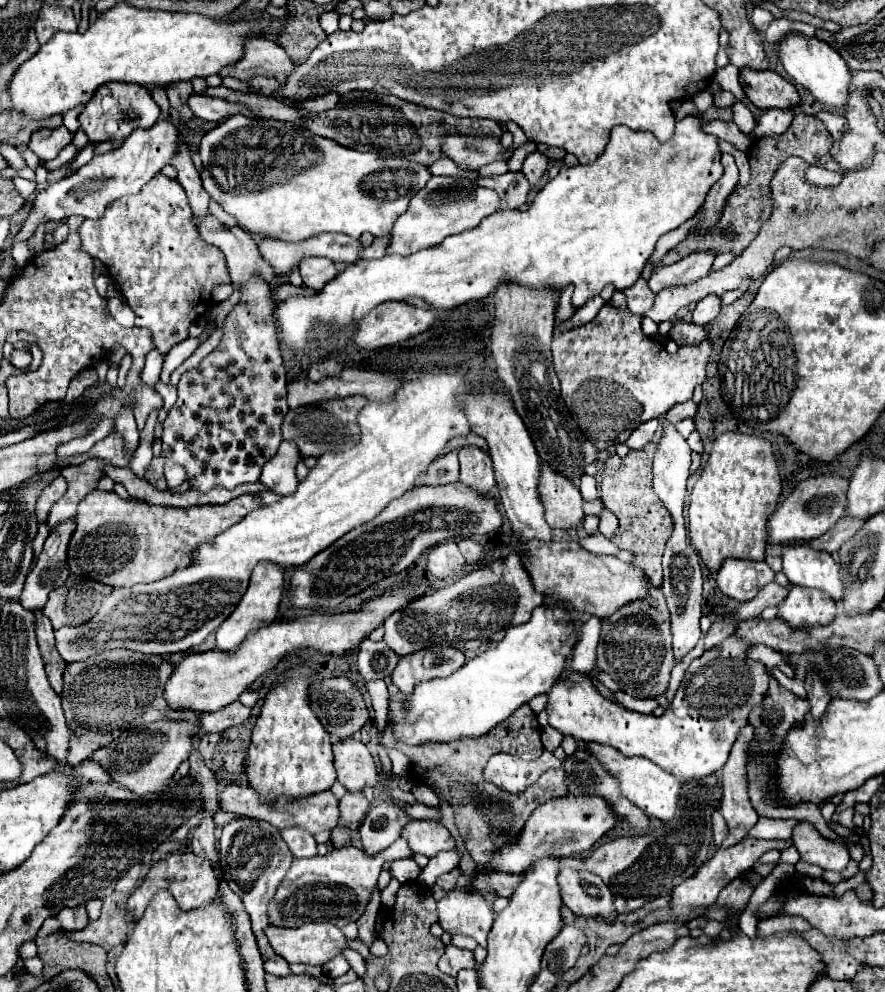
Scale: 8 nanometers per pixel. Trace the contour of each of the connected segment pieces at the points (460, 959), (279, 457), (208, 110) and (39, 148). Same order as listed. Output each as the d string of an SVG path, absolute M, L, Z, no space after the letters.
M446 946L446 952L442 956L442 960L438 962L440 970L444 974L450 974L450 976L456 976L458 970L462 968L474 968L474 954L470 950L462 950L462 948L456 948L456 946Z
M284 440L276 452L276 456L262 468L262 476L260 482L274 494L278 496L288 496L296 492L298 486L298 478L294 474L294 468L300 460L300 452L298 448L294 448L296 444L288 444L288 440Z
M190 94L186 100L188 108L194 112L196 118L206 120L206 122L220 122L226 120L232 114L244 114L244 116L252 116L244 106L240 104L230 104L226 100L220 98L210 98L204 94Z
M60 126L60 128L42 128L36 130L28 142L28 148L40 158L40 160L54 160L58 152L72 142L72 134Z

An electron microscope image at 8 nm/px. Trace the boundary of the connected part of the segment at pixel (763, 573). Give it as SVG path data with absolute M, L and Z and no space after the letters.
M728 558L724 560L722 568L716 572L718 588L738 600L750 600L756 596L756 592L774 580L774 570L766 562L754 562L754 560L740 560L740 558Z

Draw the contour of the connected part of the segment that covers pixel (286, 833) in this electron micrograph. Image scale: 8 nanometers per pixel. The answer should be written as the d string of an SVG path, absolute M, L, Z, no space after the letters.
M282 828L280 830L280 836L282 840L288 844L290 852L296 856L296 858L302 858L302 856L314 856L316 854L316 840L310 832L302 830L302 828Z

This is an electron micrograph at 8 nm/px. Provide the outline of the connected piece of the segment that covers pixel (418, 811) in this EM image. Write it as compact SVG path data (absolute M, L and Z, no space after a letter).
M424 804L408 806L406 812L416 820L440 820L442 818L442 810L440 808L432 808L432 806L424 806Z

